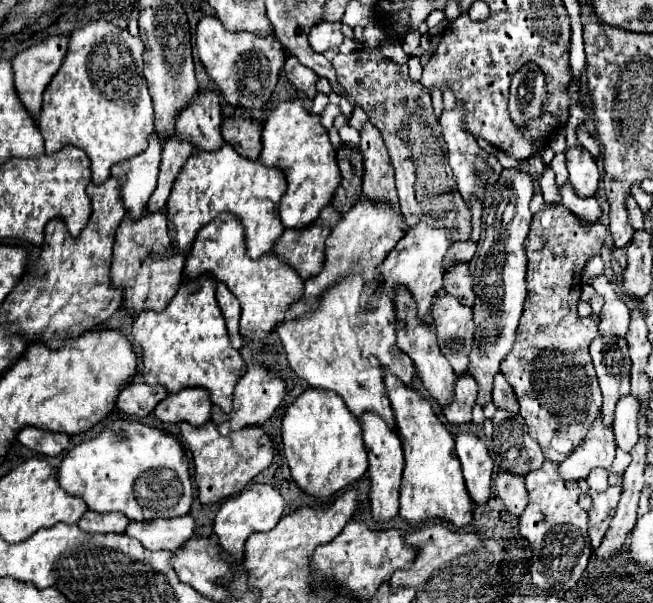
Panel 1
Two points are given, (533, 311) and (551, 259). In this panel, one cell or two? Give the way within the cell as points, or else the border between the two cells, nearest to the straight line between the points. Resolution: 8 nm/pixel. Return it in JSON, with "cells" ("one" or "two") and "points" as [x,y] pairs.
{"cells":"one","points":[[534,310]]}

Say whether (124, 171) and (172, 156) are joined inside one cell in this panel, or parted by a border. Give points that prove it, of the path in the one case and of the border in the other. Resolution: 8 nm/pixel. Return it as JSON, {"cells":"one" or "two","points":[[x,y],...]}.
{"cells":"two","points":[[146,209],[148,200],[152,197],[157,186],[163,141]]}

